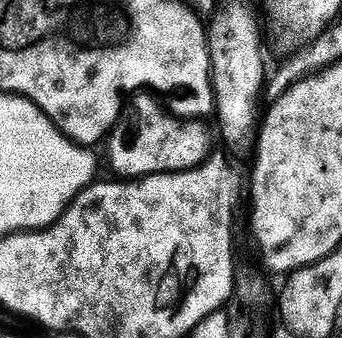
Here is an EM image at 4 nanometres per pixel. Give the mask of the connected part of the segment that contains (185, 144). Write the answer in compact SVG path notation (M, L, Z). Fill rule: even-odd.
M142 99L139 106L144 117L142 123L139 123L138 132L135 135L128 135L125 123L119 122L110 132L108 142L105 144L110 167L118 174L115 176L126 181L137 181L145 179L148 175L172 175L180 171L191 171L193 167L200 166L211 154L210 131L207 128L200 125L178 127L177 123L161 118L157 108L146 99Z

